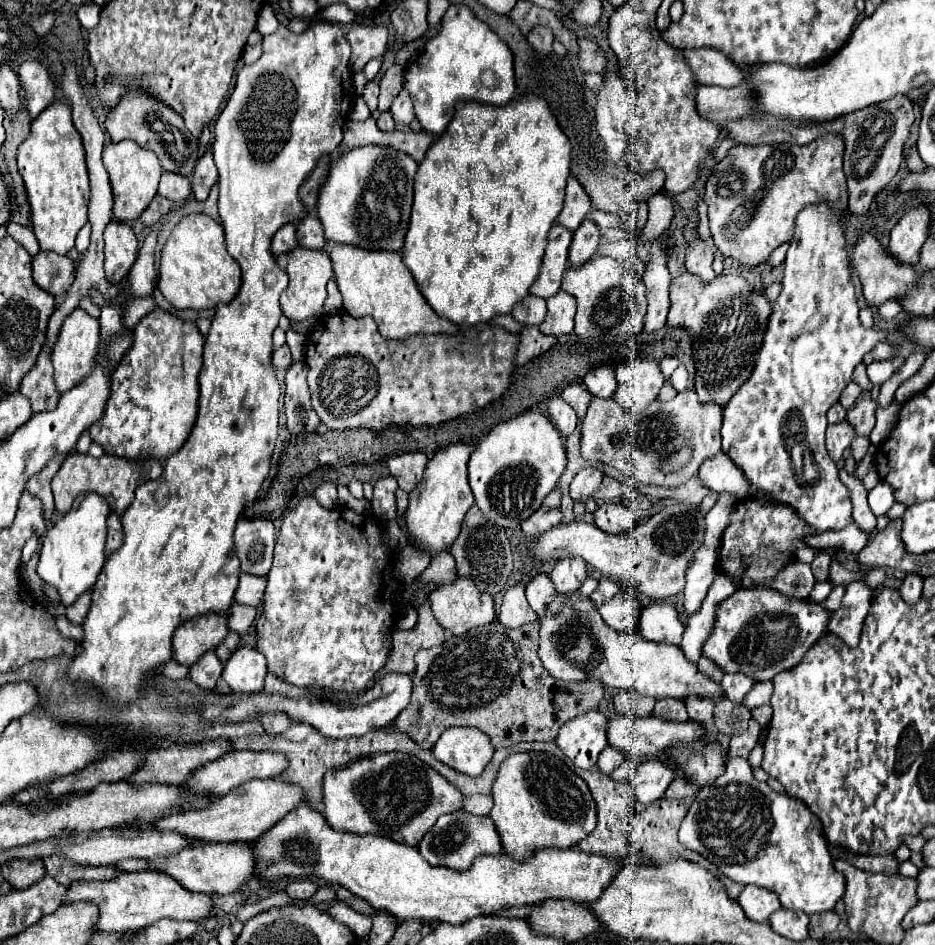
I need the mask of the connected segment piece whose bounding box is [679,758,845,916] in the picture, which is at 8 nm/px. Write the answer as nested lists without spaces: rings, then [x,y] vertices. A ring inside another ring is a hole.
[[[745,758],[727,760],[725,772],[713,784],[699,788],[681,824],[679,842],[685,848],[705,856],[733,882],[743,886],[753,884],[775,892],[787,910],[801,910],[809,916],[815,912],[827,912],[833,910],[845,892],[845,880],[833,868],[833,858],[823,838],[821,820],[803,802],[785,794],[777,794],[765,782],[757,782],[751,776],[751,766]]]

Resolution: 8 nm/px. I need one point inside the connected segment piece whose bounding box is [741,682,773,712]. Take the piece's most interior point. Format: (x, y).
(760, 693)

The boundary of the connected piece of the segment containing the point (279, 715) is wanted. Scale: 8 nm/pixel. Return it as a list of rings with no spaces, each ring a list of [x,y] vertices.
[[[265,712],[259,718],[267,730],[267,734],[271,736],[279,736],[287,726],[289,726],[289,716],[285,712]]]

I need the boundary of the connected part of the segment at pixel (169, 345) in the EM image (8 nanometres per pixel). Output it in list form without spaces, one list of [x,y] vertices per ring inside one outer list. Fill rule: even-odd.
[[[157,308],[149,316],[145,316],[139,326],[135,326],[133,338],[133,348],[123,356],[111,376],[111,398],[105,406],[105,414],[97,424],[93,424],[93,428],[89,428],[89,434],[95,444],[103,446],[105,454],[119,456],[125,460],[163,460],[181,448],[197,416],[197,376],[203,364],[203,336],[197,330],[195,322],[183,322],[179,318],[173,318],[169,312]]]

